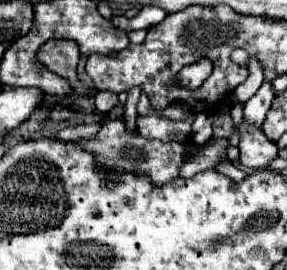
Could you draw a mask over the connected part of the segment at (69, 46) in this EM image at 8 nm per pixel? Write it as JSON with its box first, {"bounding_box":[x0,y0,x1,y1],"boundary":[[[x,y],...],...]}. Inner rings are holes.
{"bounding_box":[37,40,87,92],"boundary":[[[47,40],[39,50],[37,50],[37,60],[47,66],[51,72],[67,78],[71,86],[77,92],[87,92],[87,88],[79,86],[77,82],[77,62],[81,58],[81,52],[77,48],[77,42],[73,40]]]}

